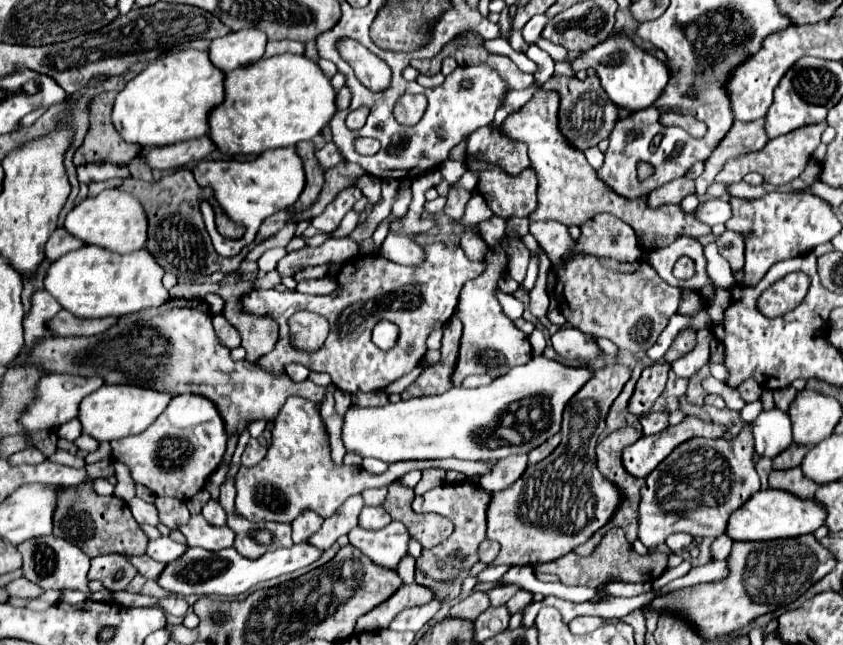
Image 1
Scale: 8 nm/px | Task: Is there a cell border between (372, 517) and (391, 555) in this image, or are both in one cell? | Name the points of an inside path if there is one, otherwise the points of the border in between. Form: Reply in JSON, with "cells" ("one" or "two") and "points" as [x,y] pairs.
{"cells":"two","points":[[359,524],[361,527],[364,527],[365,529],[379,530],[383,529],[383,527],[386,527],[392,520]]}

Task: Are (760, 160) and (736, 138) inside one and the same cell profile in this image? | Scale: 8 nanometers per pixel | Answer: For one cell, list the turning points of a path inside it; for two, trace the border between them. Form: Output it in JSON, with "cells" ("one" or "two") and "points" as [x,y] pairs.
{"cells":"two","points":[[714,182],[715,177],[728,160],[760,151],[763,147],[767,146],[770,139]]}

